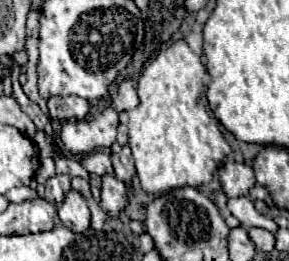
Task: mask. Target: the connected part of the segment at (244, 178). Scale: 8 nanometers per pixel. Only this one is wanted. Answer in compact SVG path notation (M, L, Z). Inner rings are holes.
M225 161L223 165L219 165L219 179L227 197L249 195L249 189L255 185L253 169L237 161Z

